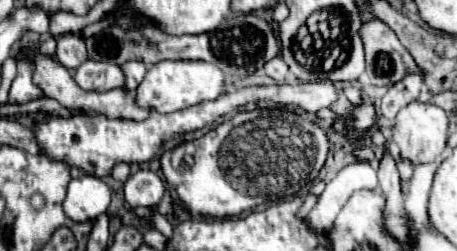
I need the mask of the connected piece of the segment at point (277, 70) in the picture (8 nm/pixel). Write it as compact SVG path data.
M276 57L274 61L268 61L268 63L264 65L264 73L266 73L268 77L272 77L274 81L282 83L282 81L288 77L290 69L288 69L288 65L284 63L284 59L282 59L282 57Z

